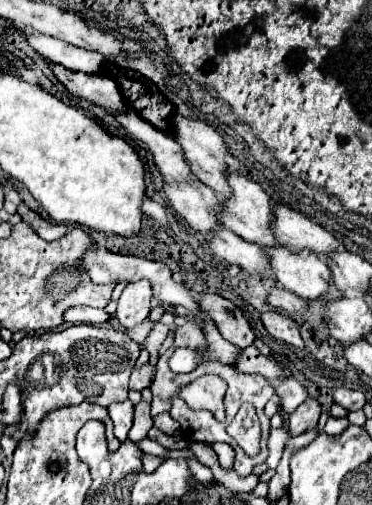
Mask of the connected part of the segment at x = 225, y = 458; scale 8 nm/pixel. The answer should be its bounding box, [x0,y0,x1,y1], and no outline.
[212,442,234,468]

